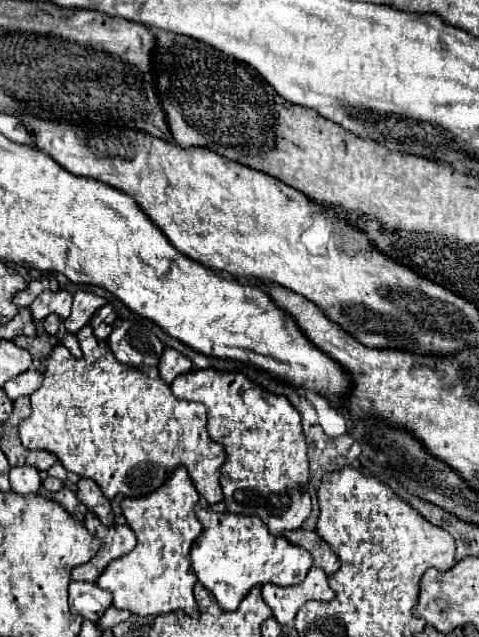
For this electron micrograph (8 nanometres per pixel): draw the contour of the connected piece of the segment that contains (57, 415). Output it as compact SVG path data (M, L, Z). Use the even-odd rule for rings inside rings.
M85 325L77 333L83 357L75 359L63 345L57 345L47 357L47 369L43 373L43 385L31 393L33 413L21 421L19 437L27 449L45 449L59 457L67 471L81 477L91 477L105 497L113 499L117 493L125 497L139 497L159 489L179 465L185 465L199 495L209 503L223 499L219 487L219 469L225 461L225 449L215 443L207 433L207 413L201 403L177 399L171 387L161 381L157 369L149 373L141 367L119 363L109 345L93 335L93 329Z

